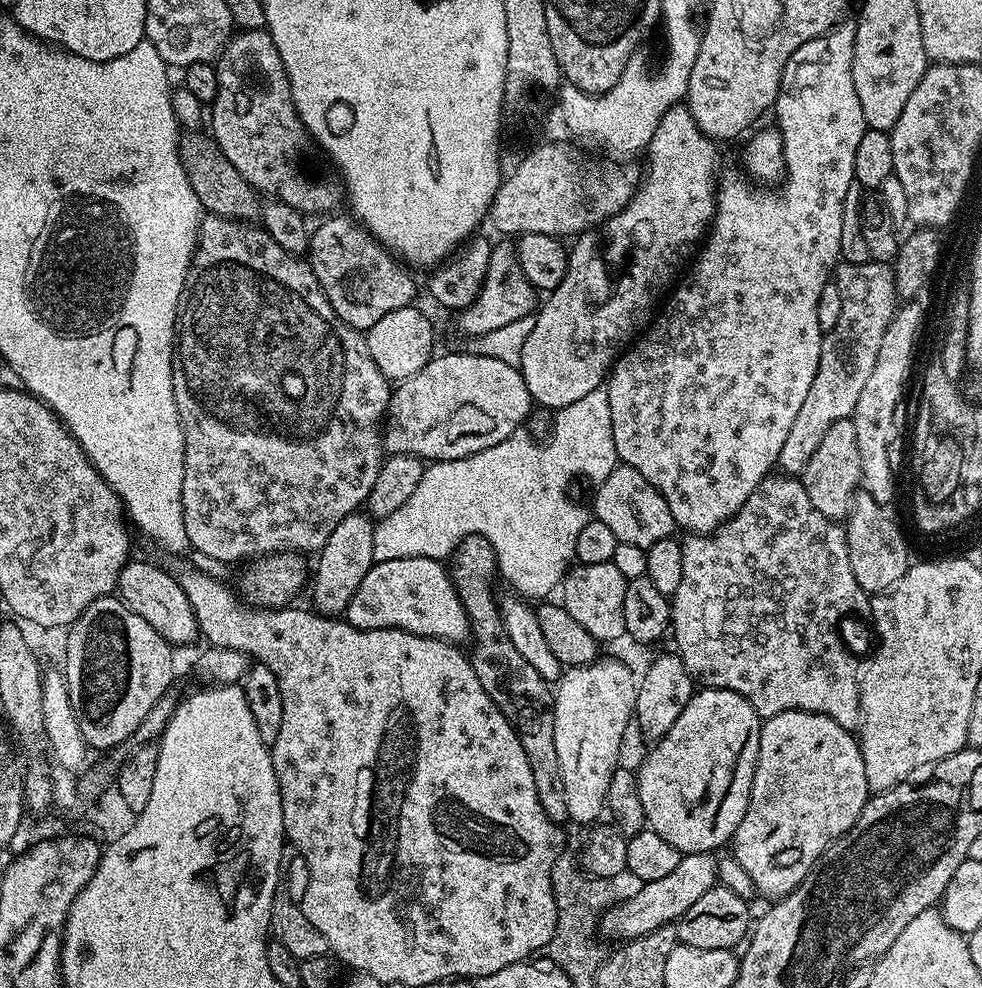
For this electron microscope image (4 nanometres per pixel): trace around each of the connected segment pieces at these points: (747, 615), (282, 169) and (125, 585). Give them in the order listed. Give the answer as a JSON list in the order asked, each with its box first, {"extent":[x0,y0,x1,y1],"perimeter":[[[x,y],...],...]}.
[{"extent":[670,474,870,730],"perimeter":[[[770,474],[770,475],[768,475],[768,477],[767,477],[767,478],[765,478],[765,479],[764,479],[764,481],[762,481],[762,483],[761,483],[761,484],[759,484],[759,486],[757,486],[757,487],[756,487],[756,489],[755,489],[755,490],[754,490],[754,494],[750,494],[750,498],[746,498],[746,502],[745,502],[745,503],[744,503],[744,505],[743,505],[743,506],[742,506],[742,510],[738,510],[738,511],[737,511],[737,512],[736,512],[736,513],[735,513],[735,514],[734,514],[734,515],[732,515],[732,516],[731,516],[731,517],[730,517],[730,518],[729,518],[729,519],[728,519],[728,520],[727,520],[727,521],[726,521],[726,522],[725,522],[725,523],[724,523],[724,525],[723,525],[723,526],[721,526],[721,528],[718,528],[718,529],[716,529],[716,531],[715,531],[715,532],[709,532],[709,533],[707,533],[707,534],[688,534],[688,535],[685,535],[685,536],[684,536],[684,537],[683,537],[683,540],[682,540],[682,543],[681,543],[681,545],[680,545],[680,549],[681,549],[681,550],[682,550],[682,582],[681,582],[681,583],[680,583],[680,585],[678,585],[678,590],[677,590],[677,591],[676,591],[676,592],[675,592],[675,593],[674,593],[674,595],[672,595],[672,597],[671,597],[671,598],[670,598],[670,603],[671,603],[671,605],[672,605],[672,618],[671,618],[671,621],[670,621],[670,636],[673,636],[673,638],[674,638],[674,639],[676,639],[676,645],[674,645],[674,648],[675,648],[675,651],[676,651],[676,652],[677,652],[677,653],[678,653],[678,655],[680,655],[680,657],[681,657],[681,658],[682,658],[682,662],[683,662],[683,663],[684,663],[684,665],[685,665],[685,666],[686,666],[686,670],[687,670],[687,671],[688,671],[688,672],[689,672],[689,674],[691,674],[691,675],[692,675],[692,678],[693,678],[693,681],[696,681],[696,682],[699,682],[699,683],[700,683],[700,684],[701,684],[701,685],[703,685],[703,687],[705,687],[705,688],[725,688],[725,689],[726,689],[726,690],[730,690],[730,691],[731,691],[731,692],[733,692],[733,693],[734,693],[734,694],[742,694],[742,698],[746,698],[746,702],[750,702],[750,706],[754,706],[754,710],[755,710],[755,711],[756,711],[756,713],[757,713],[757,714],[759,714],[759,715],[760,715],[760,717],[761,717],[761,718],[767,718],[767,717],[769,717],[769,716],[777,716],[777,715],[778,715],[778,714],[782,714],[782,713],[783,713],[783,712],[813,712],[813,713],[814,713],[814,714],[822,714],[822,715],[823,715],[823,716],[825,716],[825,717],[826,717],[826,718],[830,718],[830,719],[831,719],[831,720],[833,720],[833,721],[834,721],[834,722],[838,722],[838,726],[842,726],[842,727],[843,727],[843,728],[846,728],[846,729],[849,729],[849,730],[856,730],[856,729],[859,729],[859,726],[860,726],[860,678],[861,678],[861,673],[860,673],[860,672],[859,672],[859,671],[858,671],[858,664],[857,664],[857,668],[856,668],[856,662],[858,662],[858,660],[857,660],[857,657],[856,657],[856,656],[855,656],[855,655],[853,655],[853,654],[852,654],[852,653],[851,653],[851,652],[849,652],[849,651],[848,651],[848,648],[847,648],[847,646],[846,646],[846,645],[845,645],[845,644],[844,644],[844,643],[843,643],[843,641],[842,641],[842,640],[841,640],[841,638],[840,638],[840,633],[839,633],[839,632],[837,632],[837,628],[838,628],[838,626],[839,626],[839,622],[840,622],[840,620],[841,620],[841,619],[843,619],[843,618],[844,618],[844,617],[851,617],[851,616],[852,616],[852,615],[853,615],[853,614],[855,614],[855,615],[856,615],[856,616],[857,616],[857,617],[860,617],[860,618],[864,618],[864,617],[867,617],[867,616],[868,616],[868,615],[869,615],[869,612],[870,612],[870,596],[869,596],[869,593],[866,593],[866,592],[864,592],[864,591],[863,591],[863,590],[862,590],[862,586],[858,586],[858,582],[854,582],[854,570],[850,570],[850,554],[849,554],[849,553],[848,553],[848,543],[847,543],[847,542],[846,542],[846,534],[845,534],[845,533],[844,533],[844,529],[843,529],[843,527],[841,527],[841,525],[840,525],[840,524],[839,524],[839,523],[837,523],[837,521],[835,521],[835,520],[828,520],[828,519],[826,519],[826,517],[824,517],[824,516],[823,516],[823,515],[822,515],[822,514],[818,514],[818,510],[814,510],[814,502],[810,502],[810,494],[806,494],[806,490],[805,490],[805,489],[804,489],[804,486],[803,486],[803,483],[801,483],[801,481],[800,481],[800,480],[799,480],[799,479],[796,479],[796,478],[793,478],[793,477],[791,477],[791,476],[789,476],[789,475],[787,475],[787,474]]]},{"extent":[210,28,345,214],"perimeter":[[[264,28],[237,31],[225,44],[214,67],[218,74],[218,94],[210,105],[210,135],[218,142],[222,154],[230,158],[234,170],[238,170],[238,174],[242,174],[242,178],[246,178],[248,185],[256,189],[261,197],[268,196],[264,198],[271,198],[275,203],[285,204],[305,214],[331,213],[335,209],[332,207],[339,200],[341,203],[345,195],[344,186],[339,175],[330,167],[320,145],[309,137],[302,118],[296,113],[286,66],[272,36]]]},{"extent":[116,559,198,646],"perimeter":[[[129,559],[116,583],[119,599],[128,605],[128,609],[138,618],[150,622],[154,630],[163,640],[173,646],[188,646],[197,639],[198,629],[194,612],[186,594],[175,575],[163,572],[154,564],[147,564],[144,560]]]}]

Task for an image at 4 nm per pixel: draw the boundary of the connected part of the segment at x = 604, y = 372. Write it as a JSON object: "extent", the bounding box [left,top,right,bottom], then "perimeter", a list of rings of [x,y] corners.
{"extent":[520,103,718,410],"perimeter":[[[683,103],[675,104],[670,110],[666,110],[666,114],[662,114],[662,122],[658,122],[658,130],[654,130],[654,138],[650,138],[646,149],[648,168],[646,164],[642,172],[641,182],[636,188],[635,194],[630,198],[628,205],[618,214],[611,216],[605,224],[594,227],[575,237],[574,243],[576,243],[576,245],[571,245],[568,253],[566,278],[562,278],[562,282],[554,291],[547,293],[545,300],[548,301],[546,301],[545,304],[543,301],[543,303],[539,305],[538,311],[534,316],[534,328],[530,331],[530,334],[527,335],[525,345],[521,352],[520,373],[523,374],[525,380],[529,382],[540,380],[540,396],[538,392],[539,403],[541,400],[546,407],[552,408],[551,410],[556,410],[570,402],[578,402],[578,398],[586,398],[586,394],[590,394],[590,390],[601,387],[601,385],[605,383],[614,361],[617,359],[618,351],[616,352],[616,348],[621,347],[620,349],[623,349],[625,345],[653,319],[662,297],[677,283],[678,277],[681,275],[680,267],[682,267],[684,263],[687,265],[689,261],[693,259],[698,245],[705,239],[706,233],[709,231],[713,216],[716,215],[716,186],[718,183],[716,148],[718,148],[717,141],[711,140],[708,135],[700,129],[698,122],[694,122],[694,118],[690,114],[688,107]]]}

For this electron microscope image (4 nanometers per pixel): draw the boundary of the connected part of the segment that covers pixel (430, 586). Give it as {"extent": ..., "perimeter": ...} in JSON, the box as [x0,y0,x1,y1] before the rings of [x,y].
{"extent":[346,557,470,646],"perimeter":[[[424,557],[395,558],[394,561],[373,563],[366,578],[362,578],[362,586],[358,586],[354,598],[350,598],[346,620],[358,629],[397,628],[410,634],[446,640],[457,646],[463,645],[463,640],[467,641],[470,636],[468,615],[458,598],[449,569],[441,561]]]}

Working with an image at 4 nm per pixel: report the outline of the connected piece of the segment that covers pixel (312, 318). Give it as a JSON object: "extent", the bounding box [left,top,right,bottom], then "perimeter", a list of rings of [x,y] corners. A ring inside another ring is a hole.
{"extent":[172,214,390,564],"perimeter":[[[208,214],[201,219],[196,246],[198,251],[192,256],[192,264],[184,279],[172,361],[172,403],[178,410],[184,431],[182,506],[186,538],[193,549],[196,547],[202,555],[221,560],[224,564],[273,556],[276,552],[319,553],[326,538],[334,534],[334,526],[338,526],[338,522],[342,522],[342,518],[351,512],[357,511],[376,485],[381,463],[386,456],[382,447],[382,425],[388,411],[390,381],[371,358],[365,333],[361,329],[351,328],[342,322],[342,318],[338,318],[338,314],[334,314],[307,259],[291,256],[282,250],[282,246],[278,246],[278,242],[274,242],[274,238],[270,238],[263,227]]]}

